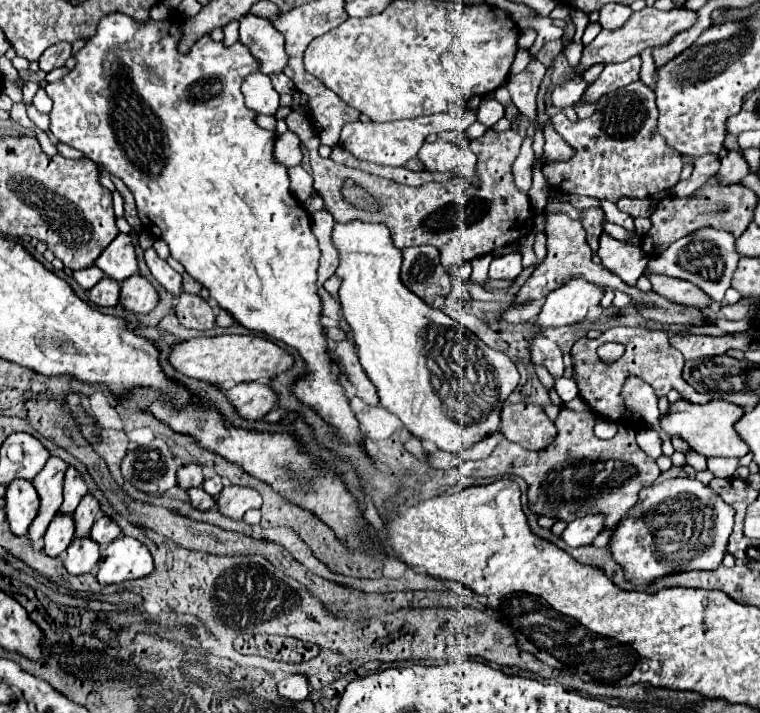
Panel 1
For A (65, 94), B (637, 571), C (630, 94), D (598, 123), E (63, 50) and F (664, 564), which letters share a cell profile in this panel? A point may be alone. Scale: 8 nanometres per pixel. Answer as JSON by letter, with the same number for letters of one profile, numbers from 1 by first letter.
{"A":1,"B":2,"C":3,"D":3,"E":4,"F":2}

